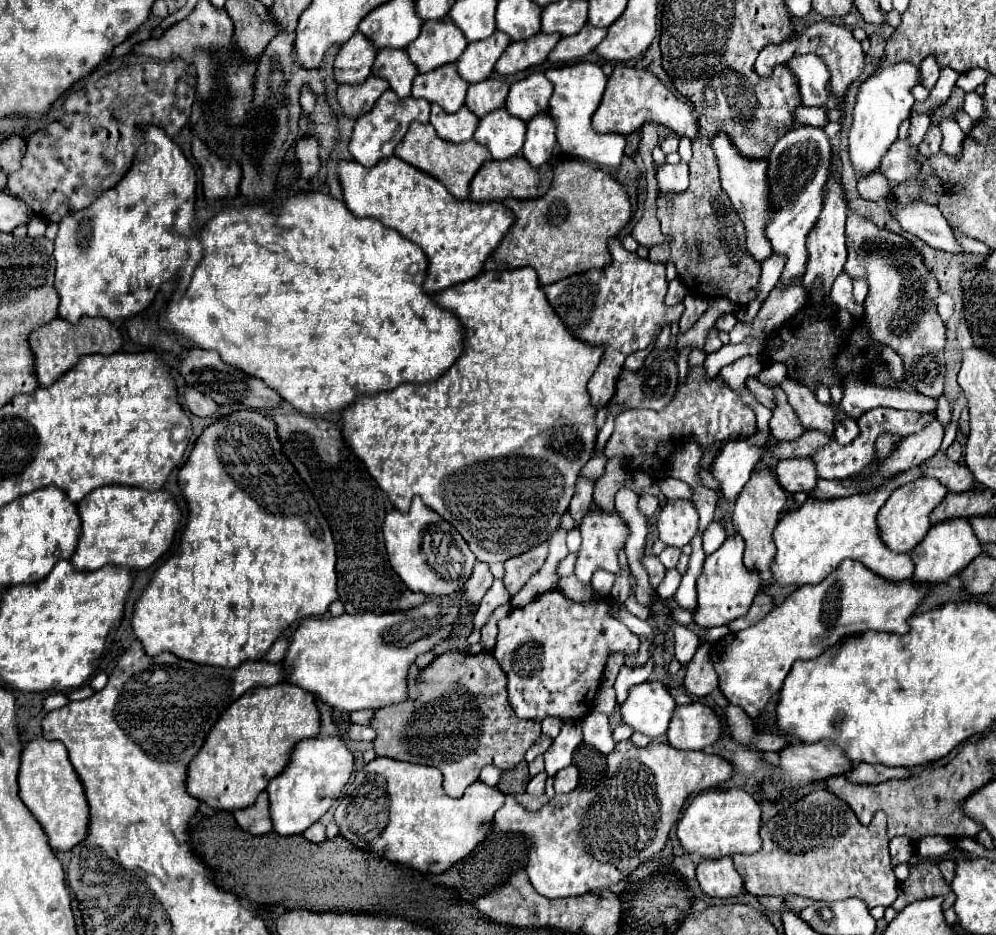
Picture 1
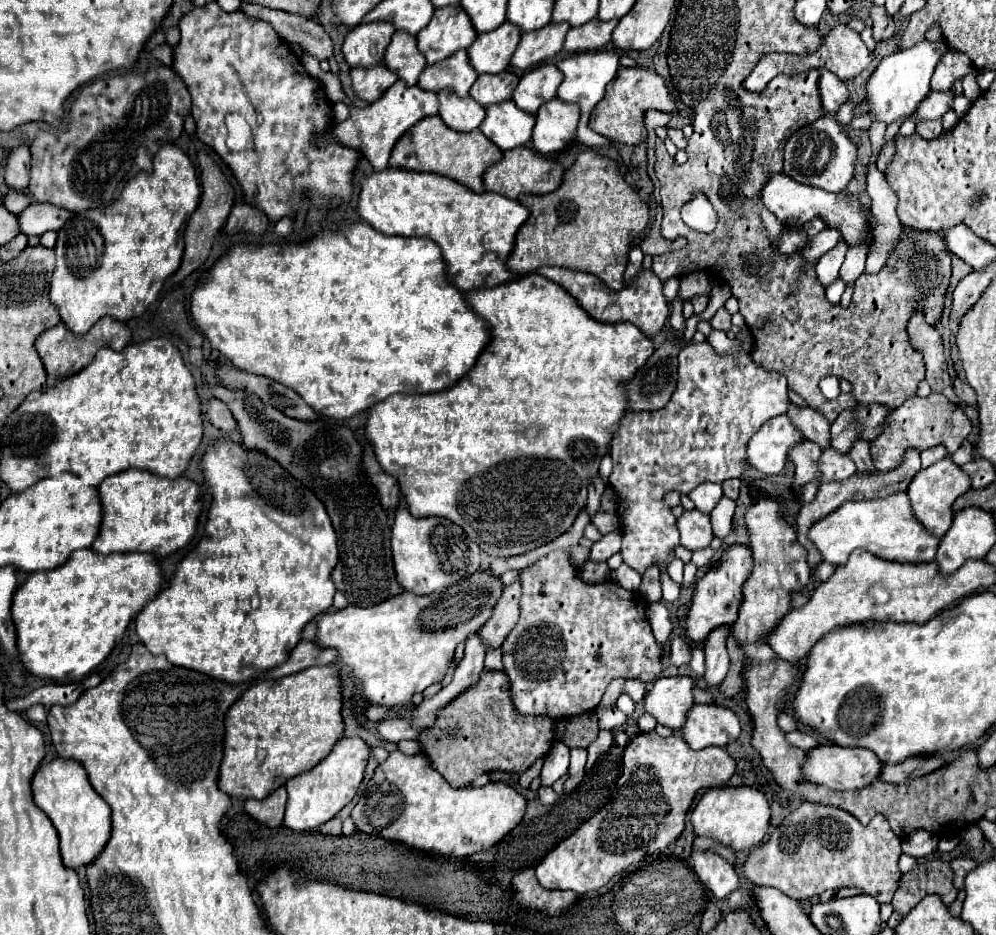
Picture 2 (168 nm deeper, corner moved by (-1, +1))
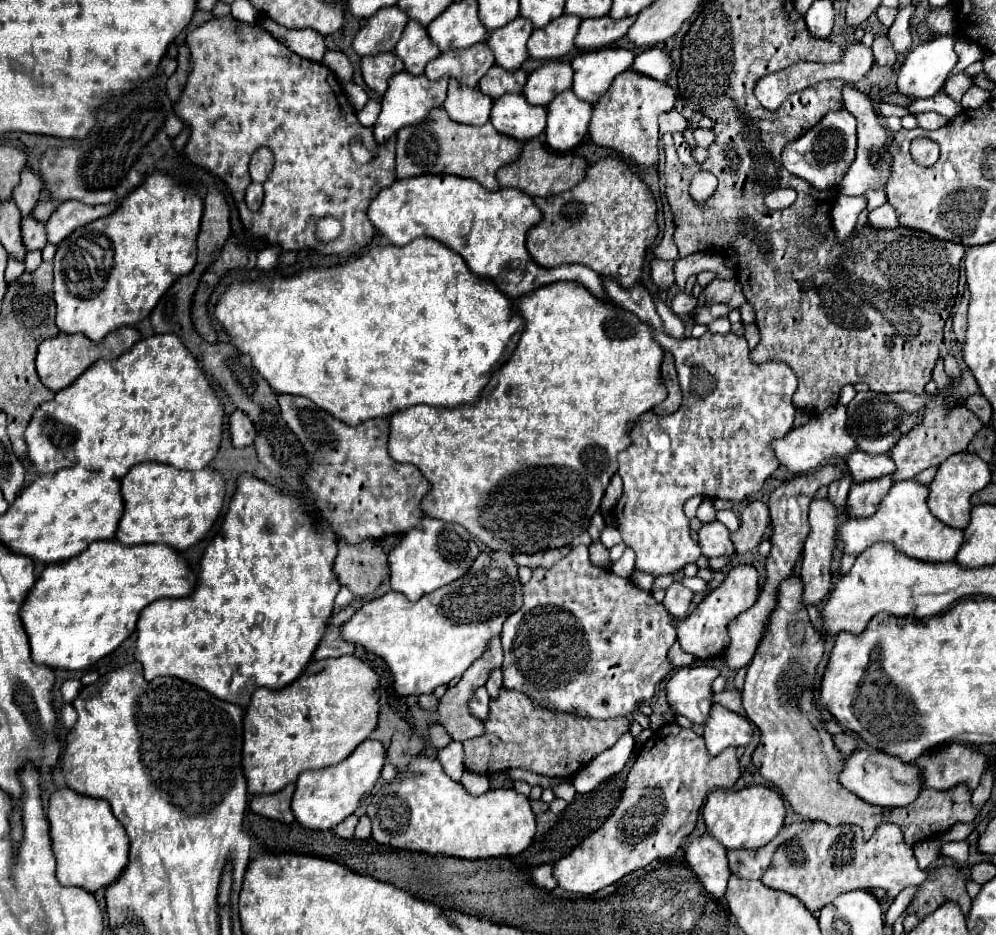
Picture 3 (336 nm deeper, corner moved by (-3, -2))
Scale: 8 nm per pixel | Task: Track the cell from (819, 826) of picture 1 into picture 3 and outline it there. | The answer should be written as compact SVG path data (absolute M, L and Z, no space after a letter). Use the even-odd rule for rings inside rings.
M818 821L812 829L798 833L776 849L770 867L762 875L762 883L798 897L814 913L838 895L854 889L878 887L890 895L890 901L894 901L904 887L920 885L926 877L928 873L918 867L912 847L904 845L898 825L880 825L880 829L876 829L872 839L866 843L862 839L862 829L856 825L832 827Z

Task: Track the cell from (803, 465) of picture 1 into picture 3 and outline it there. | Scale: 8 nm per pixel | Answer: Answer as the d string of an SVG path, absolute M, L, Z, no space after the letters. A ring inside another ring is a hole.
M854 451L846 461L848 461L848 469L856 483L880 479L886 475L892 477L896 473L896 465L888 453L870 455L864 451Z

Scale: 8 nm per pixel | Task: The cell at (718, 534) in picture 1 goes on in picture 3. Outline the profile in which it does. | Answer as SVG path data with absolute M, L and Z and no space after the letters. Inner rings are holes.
M726 509L726 511L718 511L718 517L716 517L720 523L724 523L730 531L736 531L738 527L740 527L740 521L738 521L738 517L734 515L734 511L730 511L730 509Z

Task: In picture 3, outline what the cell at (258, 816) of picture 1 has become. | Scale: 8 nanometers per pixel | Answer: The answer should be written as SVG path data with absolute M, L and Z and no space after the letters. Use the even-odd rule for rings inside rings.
M288 785L282 791L272 793L272 795L264 795L264 793L254 795L252 801L250 801L250 809L258 815L264 815L264 817L270 817L270 819L276 819L276 821L292 823L294 815L292 815L290 803L292 803L294 787L296 785Z

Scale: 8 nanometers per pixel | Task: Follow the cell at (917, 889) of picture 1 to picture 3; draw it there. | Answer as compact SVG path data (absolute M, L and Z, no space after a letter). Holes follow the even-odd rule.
M942 865L930 871L930 877L920 885L914 901L910 903L910 913L924 919L944 901L958 903L964 915L970 913L972 899L966 891L966 879L954 865Z

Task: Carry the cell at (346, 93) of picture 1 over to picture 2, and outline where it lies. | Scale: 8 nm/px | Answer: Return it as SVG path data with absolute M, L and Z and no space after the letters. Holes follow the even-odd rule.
M376 64L372 68L352 68L350 78L354 94L368 104L378 100L398 80L396 74L390 72L384 64Z

